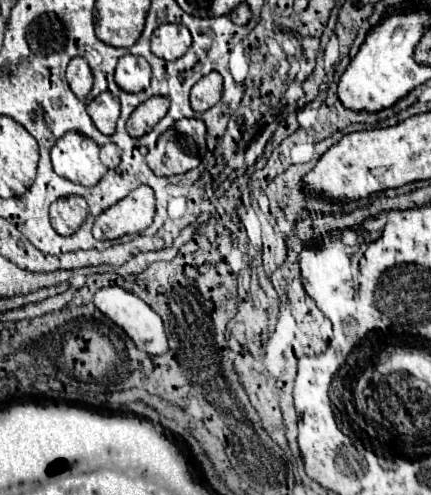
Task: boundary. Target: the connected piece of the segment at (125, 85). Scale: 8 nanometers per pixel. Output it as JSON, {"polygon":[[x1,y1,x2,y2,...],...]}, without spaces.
{"polygon":[[126,54,118,60,116,66,116,84,124,92,142,92,150,86,150,64,142,56]]}

